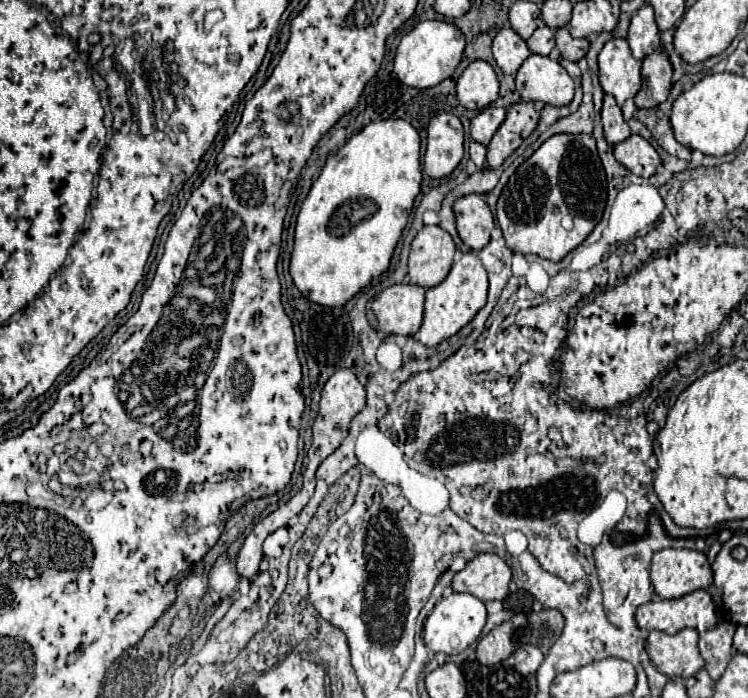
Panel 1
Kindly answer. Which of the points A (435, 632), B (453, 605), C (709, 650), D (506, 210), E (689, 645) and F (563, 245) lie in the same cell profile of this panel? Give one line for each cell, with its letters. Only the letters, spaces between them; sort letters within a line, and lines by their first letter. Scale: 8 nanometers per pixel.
A B
C
D F
E

